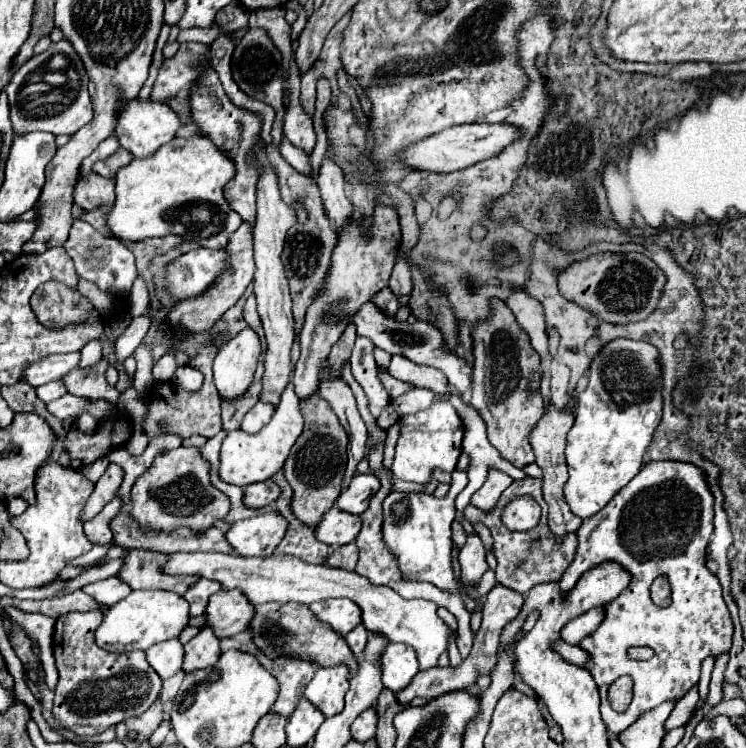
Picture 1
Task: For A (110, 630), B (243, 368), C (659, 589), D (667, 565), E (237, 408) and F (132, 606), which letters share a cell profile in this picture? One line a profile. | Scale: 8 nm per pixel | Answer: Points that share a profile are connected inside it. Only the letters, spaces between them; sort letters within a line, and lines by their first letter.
A F
B
C
D
E

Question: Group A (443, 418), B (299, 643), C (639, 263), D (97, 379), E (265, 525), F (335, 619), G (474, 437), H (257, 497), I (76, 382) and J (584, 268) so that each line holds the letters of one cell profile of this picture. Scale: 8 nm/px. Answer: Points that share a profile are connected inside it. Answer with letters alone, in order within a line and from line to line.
A
B
C J
D I
E
F
G
H

